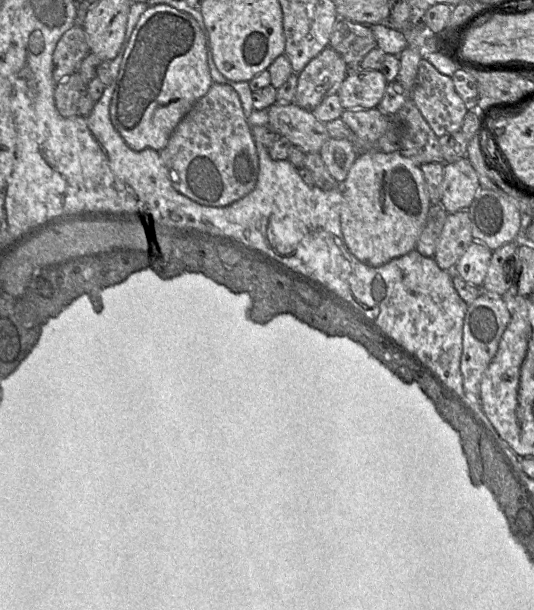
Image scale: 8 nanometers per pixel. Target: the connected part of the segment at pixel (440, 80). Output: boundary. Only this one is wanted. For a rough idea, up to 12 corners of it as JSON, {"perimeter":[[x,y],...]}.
{"perimeter":[[422,58],[411,99],[437,137],[468,112],[452,77]]}

